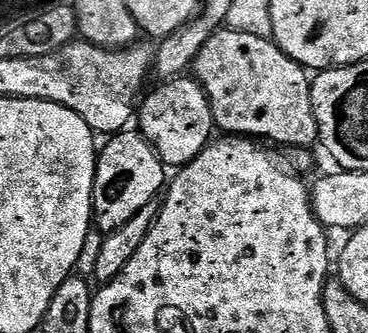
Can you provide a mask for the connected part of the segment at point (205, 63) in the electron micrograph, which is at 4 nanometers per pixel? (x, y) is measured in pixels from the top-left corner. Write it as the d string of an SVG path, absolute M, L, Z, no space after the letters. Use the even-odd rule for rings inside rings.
M223 27L212 35L212 39L208 39L208 43L204 43L204 47L200 47L200 55L196 55L192 73L208 95L215 126L223 134L249 135L263 142L275 141L278 145L290 145L291 150L310 149L318 141L318 124L312 111L310 94L311 78L307 70L297 65L271 38Z

